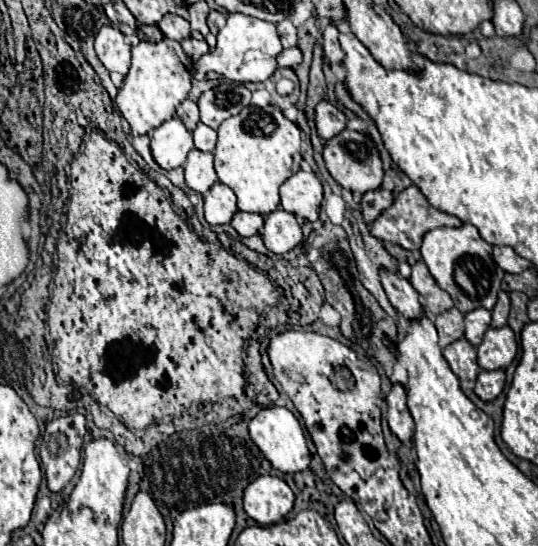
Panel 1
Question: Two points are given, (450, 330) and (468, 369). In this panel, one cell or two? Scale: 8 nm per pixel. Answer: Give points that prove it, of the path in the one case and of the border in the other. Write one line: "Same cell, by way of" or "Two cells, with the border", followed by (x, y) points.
Two cells, with the border (442, 349), (448, 346), (448, 344), (454, 343), (456, 340), (461, 340), (463, 337), (465, 337)

